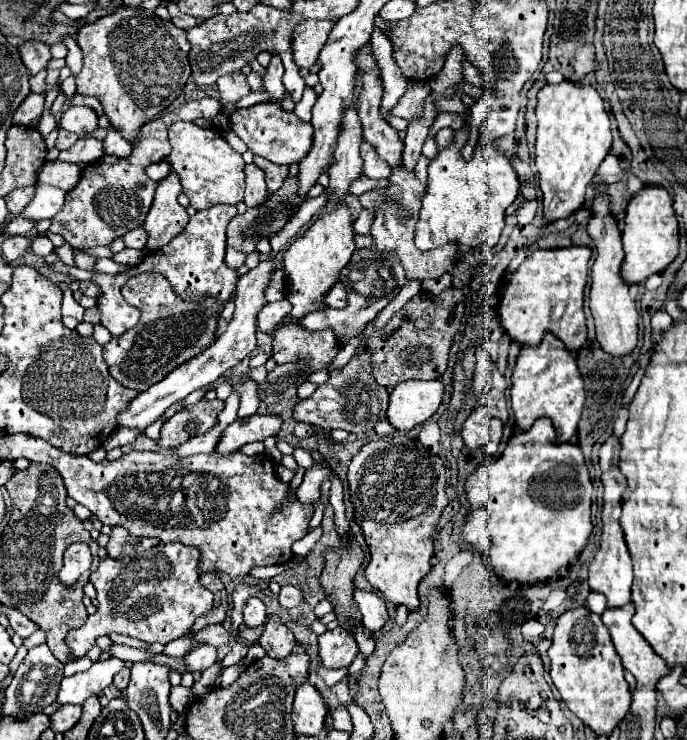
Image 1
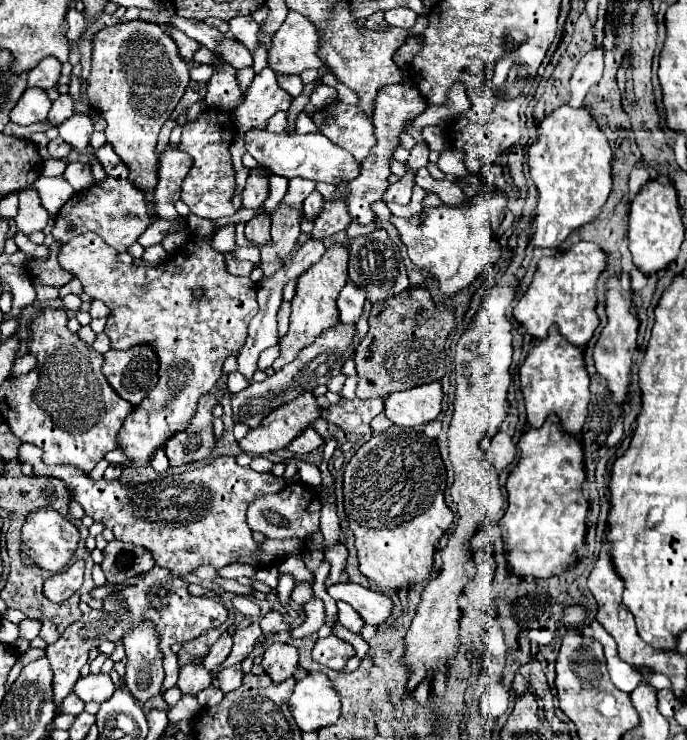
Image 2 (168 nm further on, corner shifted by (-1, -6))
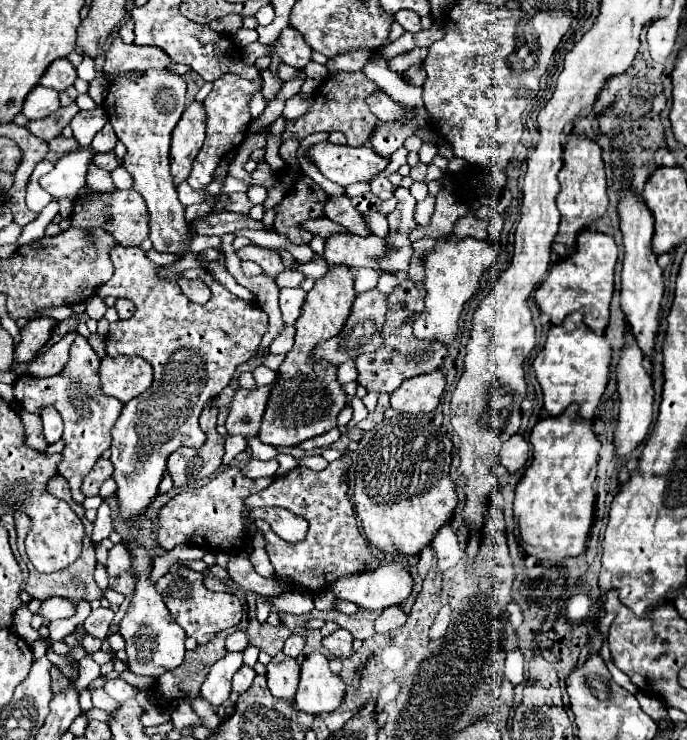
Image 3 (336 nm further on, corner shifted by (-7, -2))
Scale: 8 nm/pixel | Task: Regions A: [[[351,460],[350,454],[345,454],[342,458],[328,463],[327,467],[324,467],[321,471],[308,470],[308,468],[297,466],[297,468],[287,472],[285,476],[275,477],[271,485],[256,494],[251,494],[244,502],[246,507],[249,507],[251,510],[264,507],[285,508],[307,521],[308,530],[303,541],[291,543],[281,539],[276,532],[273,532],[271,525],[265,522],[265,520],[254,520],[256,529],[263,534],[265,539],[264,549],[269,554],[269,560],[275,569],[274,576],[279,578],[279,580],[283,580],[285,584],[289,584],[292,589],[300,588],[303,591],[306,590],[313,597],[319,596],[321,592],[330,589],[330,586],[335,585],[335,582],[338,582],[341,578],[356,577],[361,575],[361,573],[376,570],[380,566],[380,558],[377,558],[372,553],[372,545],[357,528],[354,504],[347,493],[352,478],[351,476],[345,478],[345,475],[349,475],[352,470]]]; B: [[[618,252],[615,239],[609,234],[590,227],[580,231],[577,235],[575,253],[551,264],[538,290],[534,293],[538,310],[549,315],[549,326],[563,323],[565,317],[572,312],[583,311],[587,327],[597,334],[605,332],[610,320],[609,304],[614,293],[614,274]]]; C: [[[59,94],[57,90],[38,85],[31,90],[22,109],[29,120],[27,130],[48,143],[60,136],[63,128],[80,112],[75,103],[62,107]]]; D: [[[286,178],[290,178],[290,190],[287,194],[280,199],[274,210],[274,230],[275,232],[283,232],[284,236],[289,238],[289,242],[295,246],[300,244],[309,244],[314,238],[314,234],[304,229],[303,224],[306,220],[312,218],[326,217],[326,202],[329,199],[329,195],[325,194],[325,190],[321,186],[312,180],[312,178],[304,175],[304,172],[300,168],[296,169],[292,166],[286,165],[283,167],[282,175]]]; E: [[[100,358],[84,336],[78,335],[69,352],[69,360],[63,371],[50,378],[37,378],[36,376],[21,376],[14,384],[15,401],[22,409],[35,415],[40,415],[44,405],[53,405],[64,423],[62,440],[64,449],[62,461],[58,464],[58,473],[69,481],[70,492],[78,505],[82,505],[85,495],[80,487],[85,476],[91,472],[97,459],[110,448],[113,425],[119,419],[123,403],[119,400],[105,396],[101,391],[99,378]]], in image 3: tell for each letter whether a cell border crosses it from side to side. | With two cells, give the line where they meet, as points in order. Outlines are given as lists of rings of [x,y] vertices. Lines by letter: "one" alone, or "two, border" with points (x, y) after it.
A: one
B: one
C: two, border (61, 107), (44, 117), (29, 121)
D: one
E: one

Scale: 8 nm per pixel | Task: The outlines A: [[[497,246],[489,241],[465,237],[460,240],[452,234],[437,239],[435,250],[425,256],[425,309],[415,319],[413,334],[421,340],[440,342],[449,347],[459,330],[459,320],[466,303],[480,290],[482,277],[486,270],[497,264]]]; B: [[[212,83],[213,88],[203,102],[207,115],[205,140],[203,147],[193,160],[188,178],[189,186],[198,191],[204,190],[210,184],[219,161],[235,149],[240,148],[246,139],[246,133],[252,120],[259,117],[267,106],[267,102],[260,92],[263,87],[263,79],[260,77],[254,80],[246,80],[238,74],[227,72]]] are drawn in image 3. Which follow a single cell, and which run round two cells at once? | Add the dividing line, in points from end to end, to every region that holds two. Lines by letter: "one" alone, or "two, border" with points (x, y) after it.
A: one
B: two, border (259, 91), (248, 102), (249, 113), (253, 119)

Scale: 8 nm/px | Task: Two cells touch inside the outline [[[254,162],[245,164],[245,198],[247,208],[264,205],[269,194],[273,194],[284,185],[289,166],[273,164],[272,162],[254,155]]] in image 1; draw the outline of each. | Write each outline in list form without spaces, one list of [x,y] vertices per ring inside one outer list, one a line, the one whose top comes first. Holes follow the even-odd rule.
[[[254,155],[253,164],[263,170],[268,193],[273,194],[284,185],[284,180],[288,175],[289,166],[273,164],[272,162]]]
[[[253,163],[245,164],[245,198],[244,205],[247,208],[255,208],[264,205],[268,201],[269,193],[265,182],[263,170],[257,168]]]

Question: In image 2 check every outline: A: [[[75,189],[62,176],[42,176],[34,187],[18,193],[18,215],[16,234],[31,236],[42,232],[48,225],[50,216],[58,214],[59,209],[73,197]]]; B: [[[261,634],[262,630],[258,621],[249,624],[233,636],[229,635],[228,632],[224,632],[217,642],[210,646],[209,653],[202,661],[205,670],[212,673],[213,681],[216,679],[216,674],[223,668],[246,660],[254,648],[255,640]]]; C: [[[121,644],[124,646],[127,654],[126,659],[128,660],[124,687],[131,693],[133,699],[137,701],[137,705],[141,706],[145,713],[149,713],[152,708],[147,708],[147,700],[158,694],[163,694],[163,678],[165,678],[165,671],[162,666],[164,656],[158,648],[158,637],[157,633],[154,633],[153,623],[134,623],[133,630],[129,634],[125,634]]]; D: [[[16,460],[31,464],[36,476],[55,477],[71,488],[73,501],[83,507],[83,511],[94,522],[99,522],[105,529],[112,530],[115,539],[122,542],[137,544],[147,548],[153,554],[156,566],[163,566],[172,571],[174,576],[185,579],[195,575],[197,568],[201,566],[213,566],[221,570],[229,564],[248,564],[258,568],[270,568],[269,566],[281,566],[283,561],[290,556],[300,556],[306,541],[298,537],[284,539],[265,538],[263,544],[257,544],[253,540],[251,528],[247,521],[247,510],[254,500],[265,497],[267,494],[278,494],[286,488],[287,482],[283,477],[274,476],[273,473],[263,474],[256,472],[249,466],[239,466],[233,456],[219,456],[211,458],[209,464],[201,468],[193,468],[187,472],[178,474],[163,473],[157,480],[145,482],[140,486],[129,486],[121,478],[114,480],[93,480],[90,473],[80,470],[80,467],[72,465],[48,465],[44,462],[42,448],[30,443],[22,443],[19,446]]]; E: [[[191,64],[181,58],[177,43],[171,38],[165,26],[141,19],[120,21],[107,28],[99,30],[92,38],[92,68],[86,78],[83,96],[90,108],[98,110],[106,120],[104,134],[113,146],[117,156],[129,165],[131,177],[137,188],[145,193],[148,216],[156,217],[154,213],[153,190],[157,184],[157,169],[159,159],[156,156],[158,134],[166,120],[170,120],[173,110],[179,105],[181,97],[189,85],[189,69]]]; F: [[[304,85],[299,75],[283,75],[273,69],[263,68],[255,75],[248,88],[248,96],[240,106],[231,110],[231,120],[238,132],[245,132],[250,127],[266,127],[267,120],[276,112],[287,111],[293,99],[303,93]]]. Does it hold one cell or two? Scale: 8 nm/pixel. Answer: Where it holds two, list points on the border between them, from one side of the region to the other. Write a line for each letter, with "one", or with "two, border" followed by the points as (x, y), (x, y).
A: two, border (34, 186), (40, 204), (50, 215)
B: two, border (232, 636), (232, 646), (228, 655), (211, 672)
C: one
D: one
E: one
F: two, border (278, 73), (276, 76), (278, 85), (293, 98)

